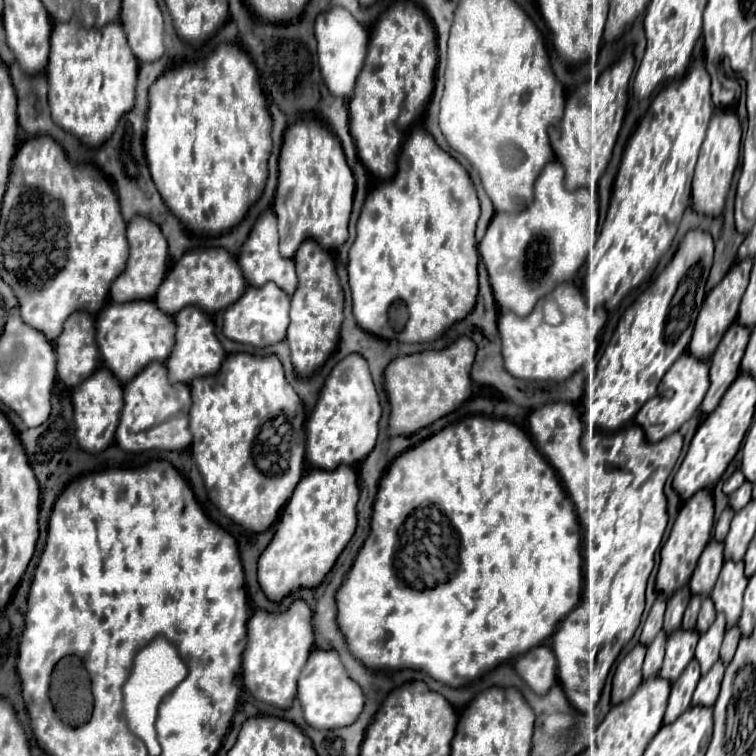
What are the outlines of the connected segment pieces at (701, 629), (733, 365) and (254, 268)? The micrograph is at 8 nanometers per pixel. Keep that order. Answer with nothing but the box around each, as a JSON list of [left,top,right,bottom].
[[697,596,715,634],[701,324,749,416],[237,212,297,296]]

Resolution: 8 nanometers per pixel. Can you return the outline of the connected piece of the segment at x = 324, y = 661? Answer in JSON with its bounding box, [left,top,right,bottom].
[297,650,363,730]

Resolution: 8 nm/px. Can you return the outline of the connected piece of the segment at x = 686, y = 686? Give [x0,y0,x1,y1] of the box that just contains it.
[665,660,701,724]

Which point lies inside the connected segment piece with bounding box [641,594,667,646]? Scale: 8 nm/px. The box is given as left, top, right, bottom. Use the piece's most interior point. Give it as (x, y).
(654, 623)

